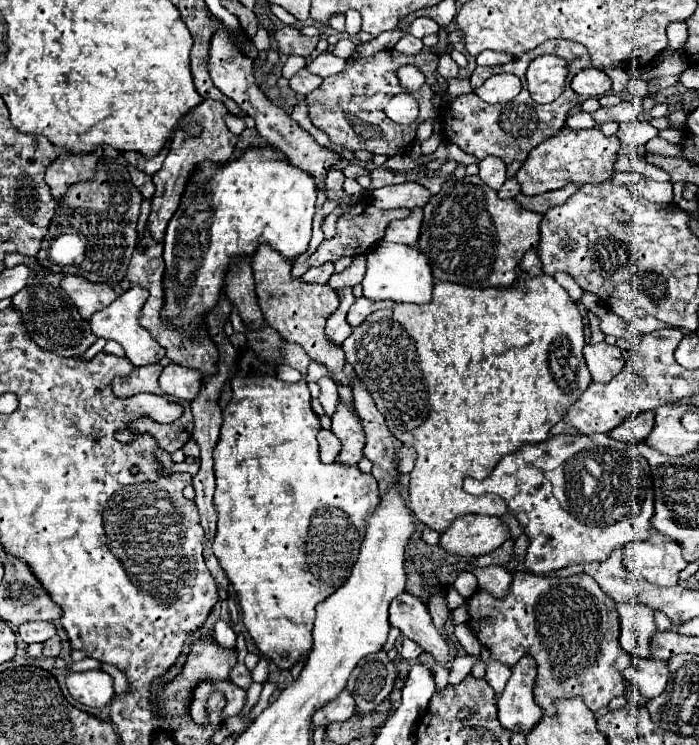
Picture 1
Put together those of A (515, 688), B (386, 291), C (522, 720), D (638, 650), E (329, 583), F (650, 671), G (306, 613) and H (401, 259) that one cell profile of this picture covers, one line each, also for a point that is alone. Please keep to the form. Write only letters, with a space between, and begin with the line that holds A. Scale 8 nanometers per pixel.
A C
B H
D
E G
F

